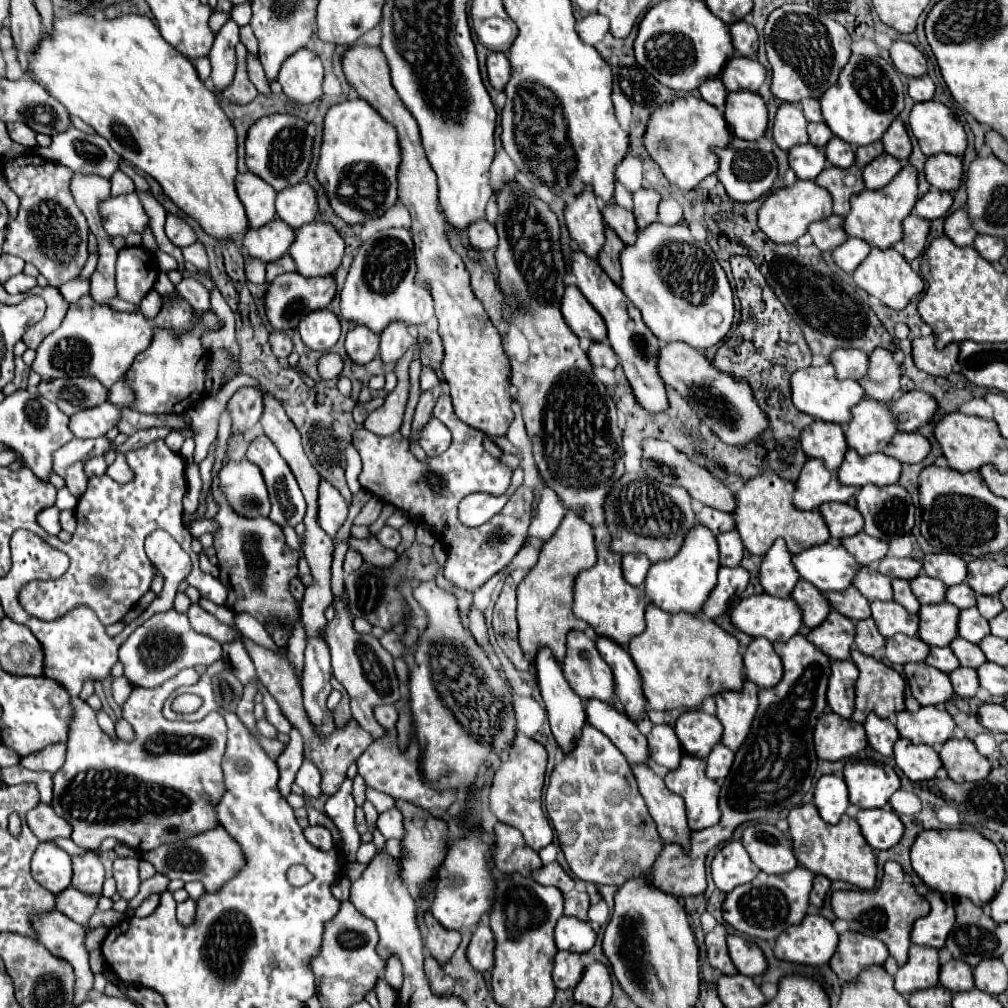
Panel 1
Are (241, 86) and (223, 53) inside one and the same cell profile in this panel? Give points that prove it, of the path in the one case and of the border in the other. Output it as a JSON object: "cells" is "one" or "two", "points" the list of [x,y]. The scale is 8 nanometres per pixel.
{"cells":"two","points":[[219,92],[222,91],[228,84],[231,84],[231,81],[234,79],[234,74],[236,71],[235,47],[239,43],[241,43]]}

